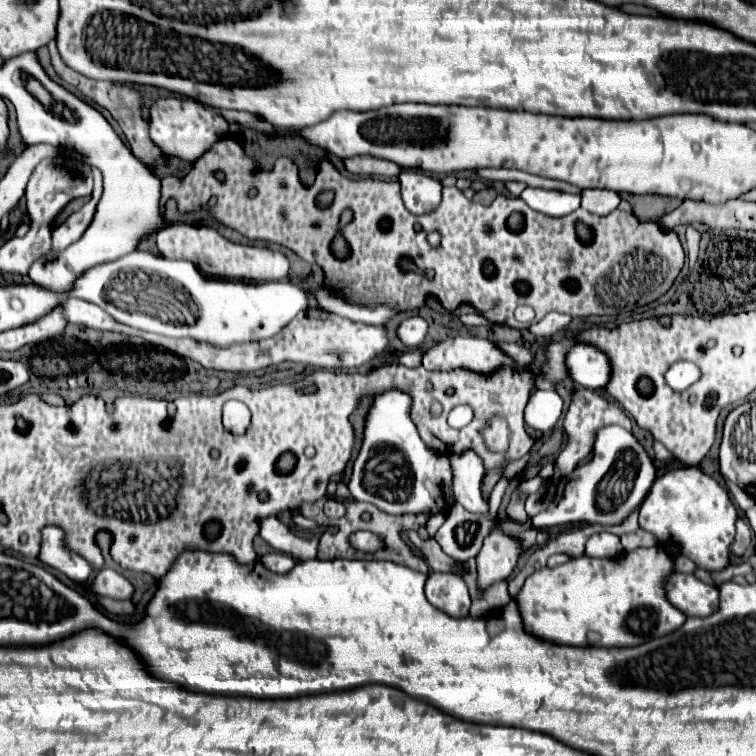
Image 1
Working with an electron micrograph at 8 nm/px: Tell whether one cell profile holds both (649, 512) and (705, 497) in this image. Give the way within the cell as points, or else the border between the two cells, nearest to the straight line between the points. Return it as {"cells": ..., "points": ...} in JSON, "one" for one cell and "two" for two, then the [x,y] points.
{"cells":"one","points":[[703,501]]}

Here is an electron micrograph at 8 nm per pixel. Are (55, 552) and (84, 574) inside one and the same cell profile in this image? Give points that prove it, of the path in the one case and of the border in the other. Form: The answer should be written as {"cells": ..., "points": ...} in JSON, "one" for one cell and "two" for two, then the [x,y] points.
{"cells":"one","points":[[63,561]]}

